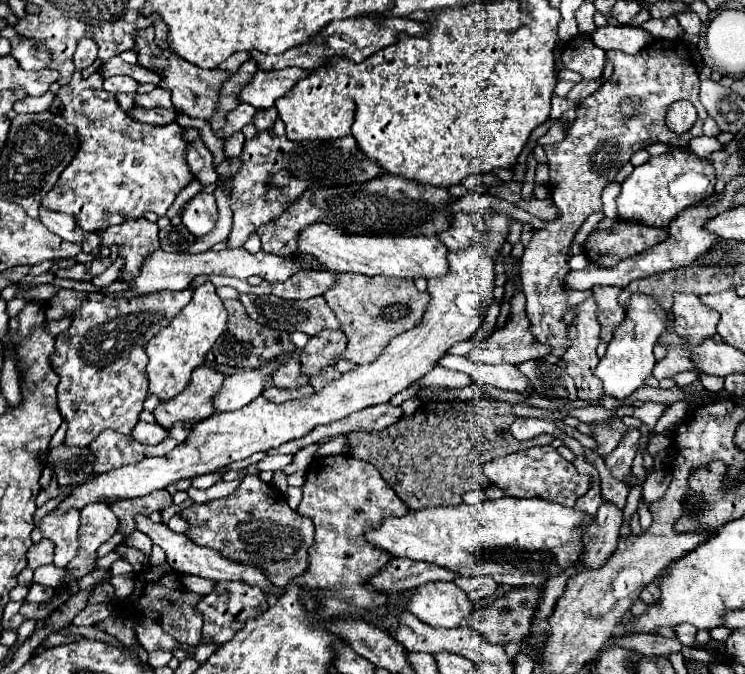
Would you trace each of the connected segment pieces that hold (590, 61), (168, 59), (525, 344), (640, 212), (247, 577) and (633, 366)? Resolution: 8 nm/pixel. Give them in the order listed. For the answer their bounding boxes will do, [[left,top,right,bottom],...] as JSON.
[[562,34,606,80],[134,26,232,120],[470,292,552,364],[616,150,714,228],[136,518,282,596],[594,294,666,402]]

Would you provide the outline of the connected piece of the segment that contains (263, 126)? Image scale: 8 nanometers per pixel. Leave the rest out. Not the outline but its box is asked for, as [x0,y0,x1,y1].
[254,106,278,130]

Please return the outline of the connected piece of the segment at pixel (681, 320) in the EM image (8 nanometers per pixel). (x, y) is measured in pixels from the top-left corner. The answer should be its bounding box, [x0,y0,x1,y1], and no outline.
[672,294,720,342]

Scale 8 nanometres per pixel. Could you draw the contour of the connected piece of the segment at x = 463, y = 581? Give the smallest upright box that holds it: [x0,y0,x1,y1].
[456,576,498,602]

